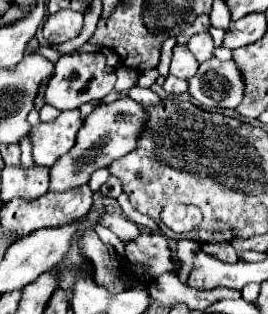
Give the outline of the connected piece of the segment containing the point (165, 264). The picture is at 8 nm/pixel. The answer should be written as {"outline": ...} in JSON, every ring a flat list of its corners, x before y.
{"outline":[[148,233,148,237,140,235,138,241,126,243,126,255,132,261,140,261,150,267,150,277,156,279,158,275,166,271,176,271,176,265,170,257,168,241,166,237,160,237,160,233]]}

